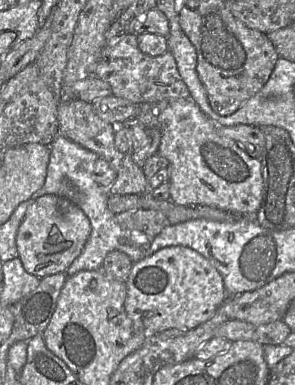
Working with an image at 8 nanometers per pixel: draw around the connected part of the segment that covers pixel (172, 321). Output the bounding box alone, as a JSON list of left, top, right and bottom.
[125,246,227,334]

